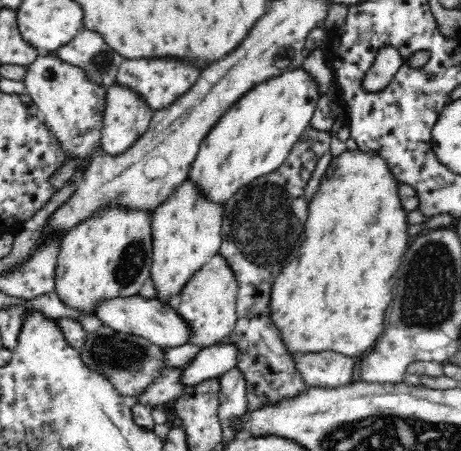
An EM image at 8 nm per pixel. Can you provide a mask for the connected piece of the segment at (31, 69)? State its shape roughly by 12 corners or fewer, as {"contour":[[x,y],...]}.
{"contour":[[54,52],[25,91],[72,159],[101,146],[107,87]]}

